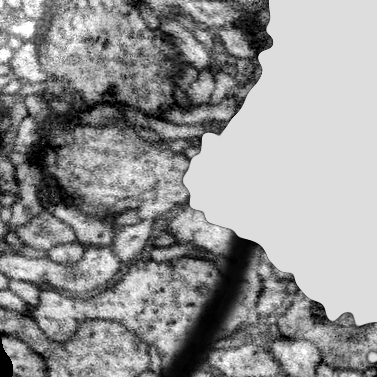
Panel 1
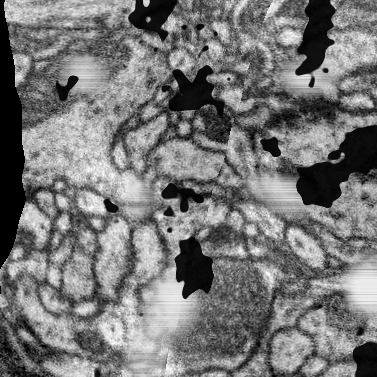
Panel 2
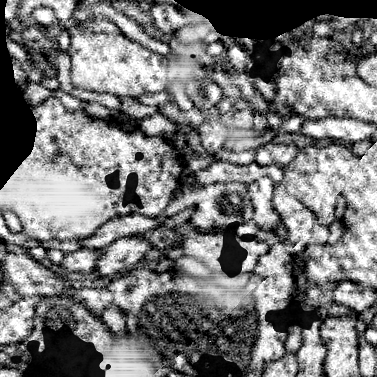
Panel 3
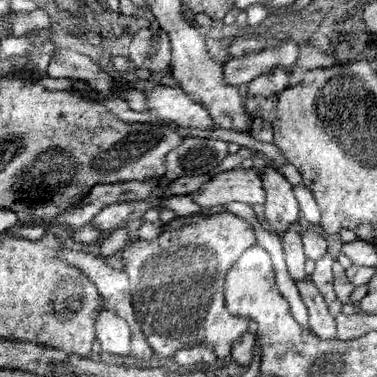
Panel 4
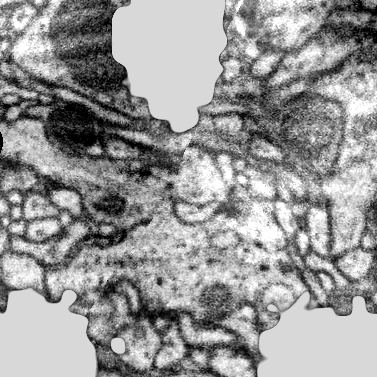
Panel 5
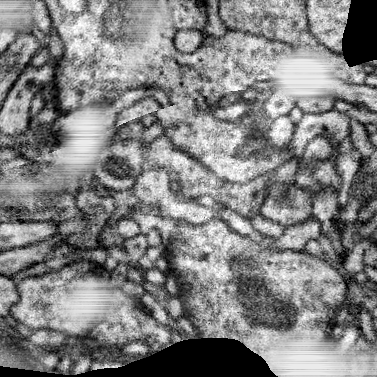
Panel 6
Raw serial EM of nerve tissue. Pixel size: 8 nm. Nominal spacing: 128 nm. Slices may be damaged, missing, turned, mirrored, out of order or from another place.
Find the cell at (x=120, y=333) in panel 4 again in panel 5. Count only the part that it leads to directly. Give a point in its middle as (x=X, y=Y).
(x=136, y=346)

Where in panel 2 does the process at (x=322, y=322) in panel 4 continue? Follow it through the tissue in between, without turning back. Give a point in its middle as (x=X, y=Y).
(x=52, y=301)

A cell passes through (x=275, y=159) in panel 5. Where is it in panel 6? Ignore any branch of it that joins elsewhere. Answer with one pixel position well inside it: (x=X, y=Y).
(x=117, y=167)

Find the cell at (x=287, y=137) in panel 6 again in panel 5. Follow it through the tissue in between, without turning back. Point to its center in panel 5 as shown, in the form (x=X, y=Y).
(x=69, y=200)

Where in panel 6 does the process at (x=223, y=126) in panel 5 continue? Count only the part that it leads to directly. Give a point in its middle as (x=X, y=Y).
(x=153, y=188)

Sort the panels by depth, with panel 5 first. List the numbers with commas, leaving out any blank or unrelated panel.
5, 6, 1, 3, 2, 4

